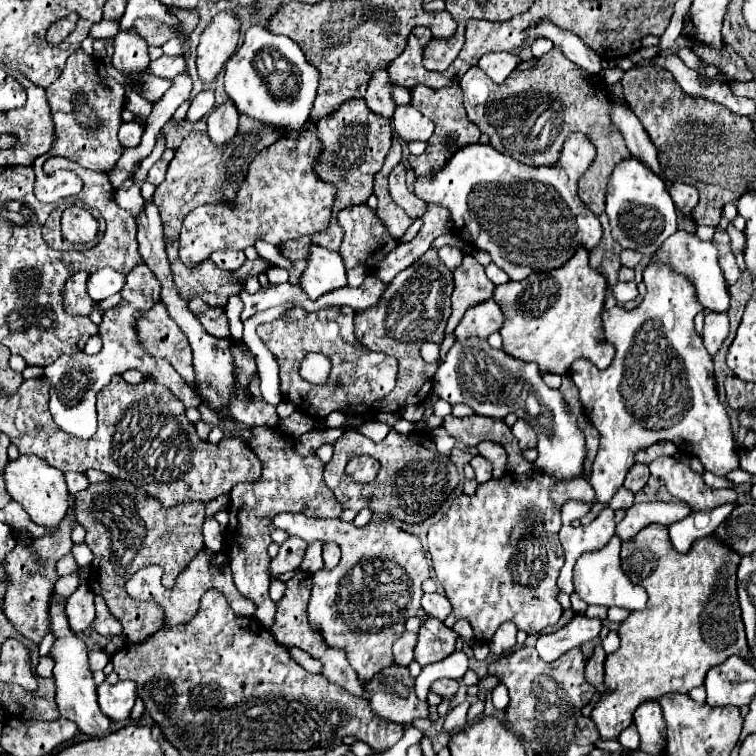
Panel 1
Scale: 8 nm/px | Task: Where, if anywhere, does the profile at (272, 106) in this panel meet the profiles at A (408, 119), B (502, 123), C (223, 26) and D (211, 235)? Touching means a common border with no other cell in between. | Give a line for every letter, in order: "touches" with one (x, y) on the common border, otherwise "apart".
A: apart
B: apart
C: touches (228, 58)
D: touches (297, 136)

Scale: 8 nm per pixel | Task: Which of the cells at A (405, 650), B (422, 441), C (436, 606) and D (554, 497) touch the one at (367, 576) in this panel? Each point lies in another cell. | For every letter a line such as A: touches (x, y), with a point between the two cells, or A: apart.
A: touches (393, 645)
B: touches (386, 515)
C: touches (420, 602)
D: touches (431, 567)

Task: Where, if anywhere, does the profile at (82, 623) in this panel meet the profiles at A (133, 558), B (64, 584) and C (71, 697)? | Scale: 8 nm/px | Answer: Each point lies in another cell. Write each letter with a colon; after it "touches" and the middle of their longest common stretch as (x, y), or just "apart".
A: touches (90, 588)
B: touches (73, 591)
C: touches (68, 620)

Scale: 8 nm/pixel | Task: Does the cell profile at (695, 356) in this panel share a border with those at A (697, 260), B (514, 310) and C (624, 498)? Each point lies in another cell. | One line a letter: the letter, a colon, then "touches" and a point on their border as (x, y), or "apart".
A: touches (685, 276)
B: touches (589, 359)
C: touches (614, 494)

